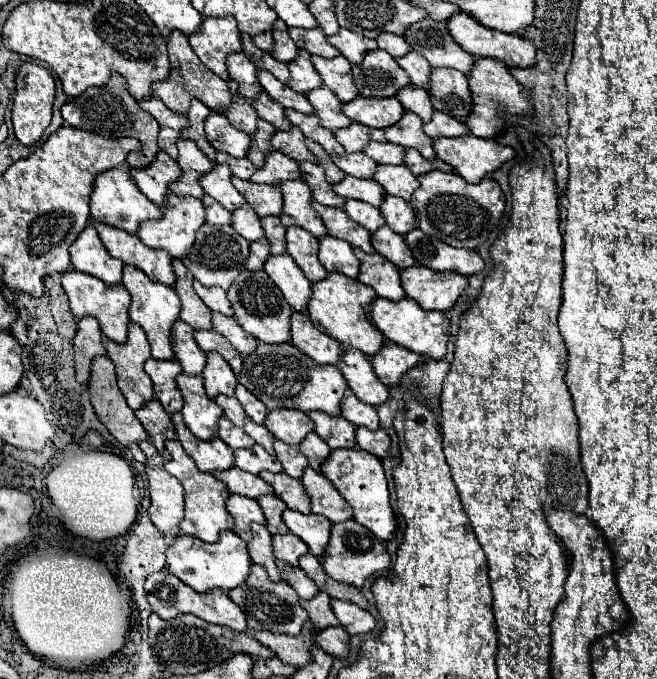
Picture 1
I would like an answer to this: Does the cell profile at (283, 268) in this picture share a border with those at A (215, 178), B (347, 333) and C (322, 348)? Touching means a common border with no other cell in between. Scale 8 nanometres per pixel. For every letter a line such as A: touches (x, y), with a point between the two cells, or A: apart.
A: apart
B: touches (310, 296)
C: touches (298, 310)

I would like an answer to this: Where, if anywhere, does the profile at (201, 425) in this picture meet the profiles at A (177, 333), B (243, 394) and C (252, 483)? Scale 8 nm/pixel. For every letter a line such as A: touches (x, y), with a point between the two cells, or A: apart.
A: touches (191, 374)
B: apart
C: apart

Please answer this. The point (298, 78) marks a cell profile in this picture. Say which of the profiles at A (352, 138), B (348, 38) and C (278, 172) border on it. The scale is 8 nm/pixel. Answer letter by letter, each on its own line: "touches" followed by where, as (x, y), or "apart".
A: apart
B: apart
C: apart

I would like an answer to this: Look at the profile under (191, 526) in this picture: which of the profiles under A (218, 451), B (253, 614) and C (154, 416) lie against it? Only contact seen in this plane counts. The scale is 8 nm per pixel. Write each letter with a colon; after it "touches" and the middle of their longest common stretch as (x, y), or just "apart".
A: touches (191, 457)
B: apart
C: touches (167, 449)

